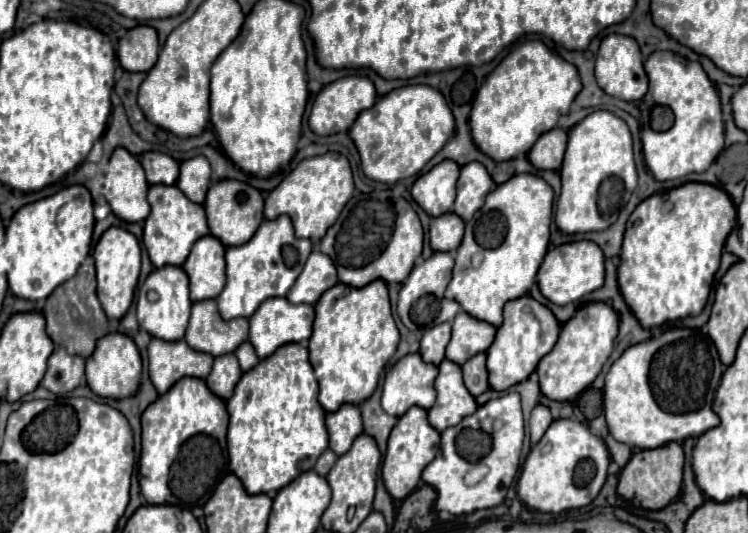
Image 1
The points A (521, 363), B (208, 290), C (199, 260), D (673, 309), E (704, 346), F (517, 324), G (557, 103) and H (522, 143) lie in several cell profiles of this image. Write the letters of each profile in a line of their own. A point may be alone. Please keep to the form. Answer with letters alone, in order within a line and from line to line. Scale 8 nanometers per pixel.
A F
B C
D
E
G H

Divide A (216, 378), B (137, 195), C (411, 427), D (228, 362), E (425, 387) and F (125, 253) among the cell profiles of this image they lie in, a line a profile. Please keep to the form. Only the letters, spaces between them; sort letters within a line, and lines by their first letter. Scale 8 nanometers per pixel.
A D
B
C
E
F

